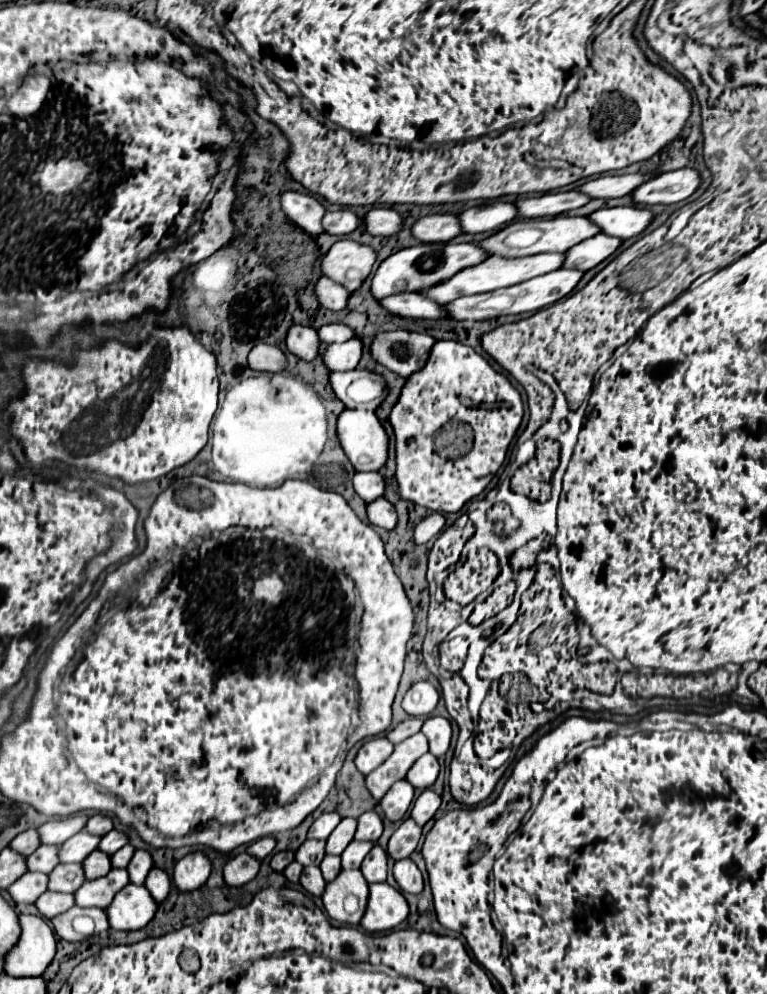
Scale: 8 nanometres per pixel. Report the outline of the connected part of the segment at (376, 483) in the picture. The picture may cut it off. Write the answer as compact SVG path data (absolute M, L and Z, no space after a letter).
M357 472L353 486L365 502L373 502L375 498L381 498L385 494L385 478L381 472Z

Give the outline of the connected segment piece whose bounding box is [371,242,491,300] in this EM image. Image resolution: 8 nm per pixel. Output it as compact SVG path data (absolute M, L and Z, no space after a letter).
M439 242L439 244L419 244L413 248L403 248L381 262L381 266L377 268L377 272L373 276L371 292L377 300L387 298L397 292L393 284L399 278L405 278L409 282L407 292L423 292L423 290L427 290L427 286L435 286L439 282L445 282L447 278L453 278L453 274L457 274L459 270L465 270L465 268L475 266L477 262L483 262L487 256L491 256L491 254L487 254L487 250L479 250L479 246L475 246L475 244Z

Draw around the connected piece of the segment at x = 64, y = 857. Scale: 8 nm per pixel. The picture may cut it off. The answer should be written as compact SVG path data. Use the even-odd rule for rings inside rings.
M81 830L79 834L69 838L61 846L61 850L59 850L61 862L83 862L93 850L97 850L99 838L101 836L93 836L93 834L87 834L85 830Z

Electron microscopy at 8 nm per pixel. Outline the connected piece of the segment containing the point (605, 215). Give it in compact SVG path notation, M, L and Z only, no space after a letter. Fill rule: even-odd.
M623 206L623 208L601 208L589 216L605 234L617 236L621 240L639 236L655 218L649 208Z

